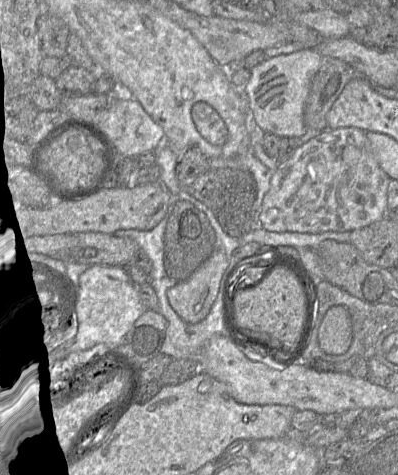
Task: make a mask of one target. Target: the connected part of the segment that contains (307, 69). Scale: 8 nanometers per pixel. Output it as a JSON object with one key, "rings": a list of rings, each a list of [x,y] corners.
{"rings":[[[303,48],[290,54],[267,58],[251,69],[245,91],[249,98],[252,118],[264,133],[273,133],[280,137],[299,137],[306,132],[305,103],[322,58],[316,49]]]}

